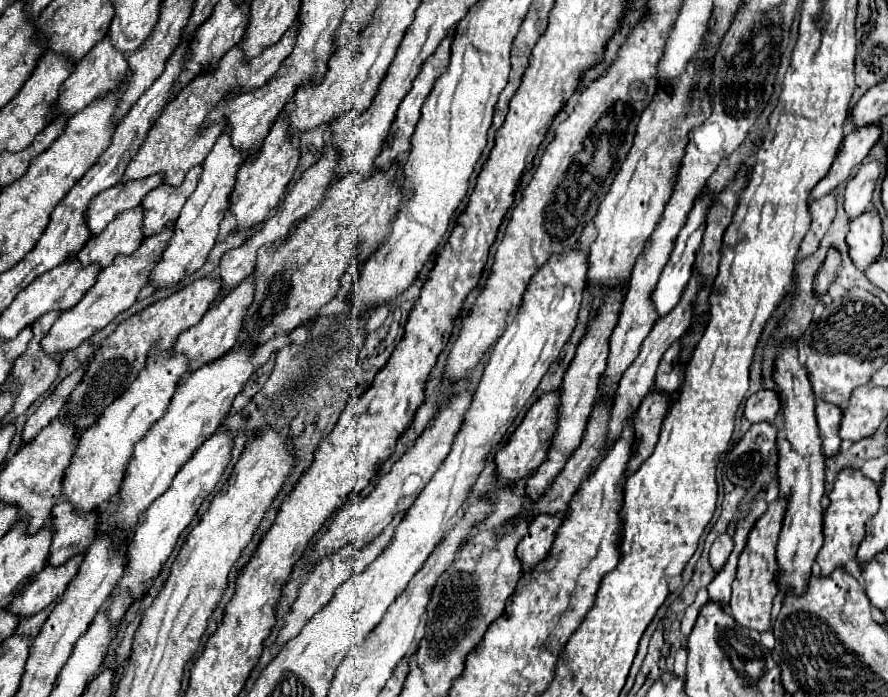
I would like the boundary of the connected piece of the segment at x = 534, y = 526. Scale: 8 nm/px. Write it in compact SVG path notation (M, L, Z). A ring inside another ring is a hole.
M539 514L531 520L529 532L517 546L517 558L523 566L535 566L547 556L551 536L555 536L555 528L559 528L559 516L561 514Z

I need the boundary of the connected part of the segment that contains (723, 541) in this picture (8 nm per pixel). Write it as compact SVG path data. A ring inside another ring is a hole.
M727 532L721 534L721 536L717 536L717 540L711 546L711 556L709 556L709 562L711 562L713 570L723 568L723 564L729 560L731 552L733 552L733 540L731 540L731 536L727 536Z

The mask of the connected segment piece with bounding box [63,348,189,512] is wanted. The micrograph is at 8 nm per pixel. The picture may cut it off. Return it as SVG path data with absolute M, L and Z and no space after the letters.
M169 350L151 352L143 372L135 378L135 382L123 392L115 402L111 402L103 416L95 426L87 428L77 444L75 456L71 460L71 468L65 472L63 492L75 504L75 508L87 512L107 504L107 500L119 490L123 478L127 476L127 464L133 458L133 448L143 436L153 428L153 424L167 412L171 398L181 382L181 378L189 372L189 358Z

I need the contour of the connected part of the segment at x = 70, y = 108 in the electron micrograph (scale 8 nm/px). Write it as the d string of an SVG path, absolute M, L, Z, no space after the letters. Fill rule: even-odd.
M105 36L103 40L99 40L99 44L95 44L95 48L91 48L91 52L87 52L87 56L83 56L83 60L79 62L79 66L75 68L75 72L65 80L61 92L59 92L59 100L57 100L57 110L55 116L73 116L75 112L83 110L87 104L91 104L95 98L99 98L101 94L109 92L111 88L115 88L115 84L127 74L127 60L125 54L119 52L113 44L111 38Z

